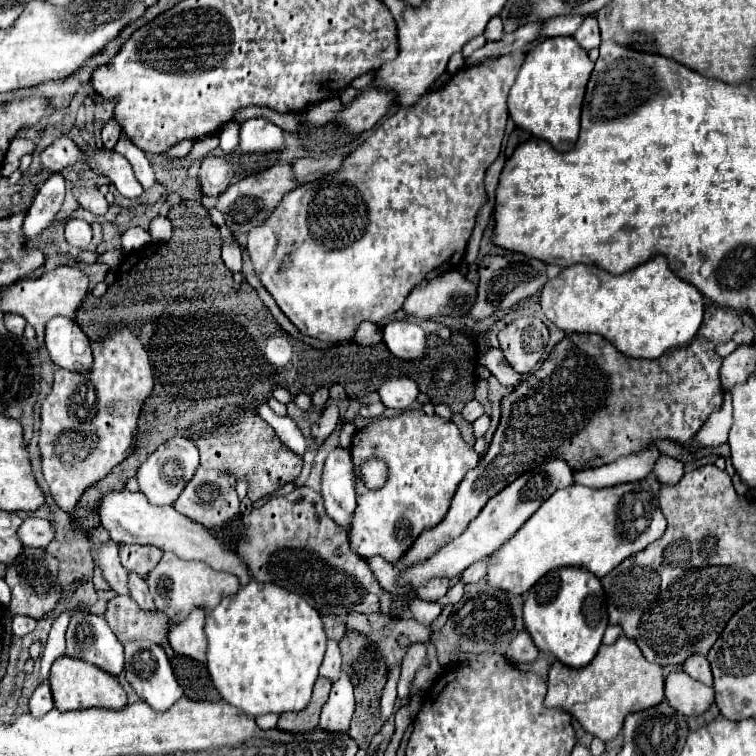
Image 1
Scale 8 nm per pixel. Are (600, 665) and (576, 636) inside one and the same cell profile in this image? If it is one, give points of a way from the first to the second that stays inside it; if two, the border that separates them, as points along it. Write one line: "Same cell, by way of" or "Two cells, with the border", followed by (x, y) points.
Two cells, with the border (553, 659), (557, 659), (560, 663), (571, 668), (583, 668), (583, 666), (587, 666), (595, 658), (602, 644)

